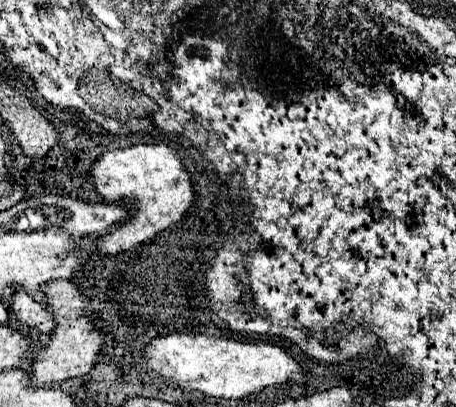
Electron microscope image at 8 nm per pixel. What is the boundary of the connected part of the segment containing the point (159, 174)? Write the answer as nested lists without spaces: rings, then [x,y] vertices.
[[[165,143],[135,145],[129,149],[105,153],[99,161],[95,161],[91,169],[91,181],[95,183],[97,191],[105,197],[107,203],[115,203],[117,199],[123,197],[135,197],[139,205],[137,215],[131,217],[131,221],[127,221],[113,233],[101,237],[99,241],[101,253],[111,255],[133,249],[135,245],[149,241],[153,235],[175,225],[187,215],[187,211],[195,205],[197,199],[189,169],[181,161],[177,149]]]

